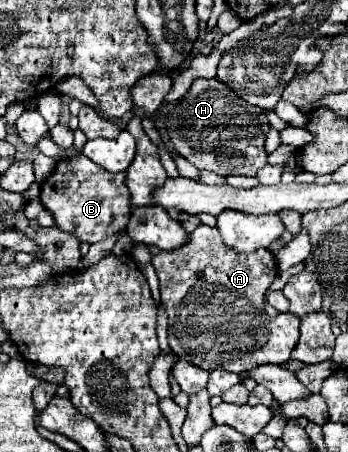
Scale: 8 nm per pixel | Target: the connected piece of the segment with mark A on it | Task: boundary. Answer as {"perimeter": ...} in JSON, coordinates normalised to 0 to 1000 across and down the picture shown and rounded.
{"perimeter":[[[566,500],[526,544],[440,566],[440,588],[463,628],[463,673],[486,699],[486,765],[497,783],[572,814],[704,823],[744,805],[813,805],[859,752],[859,704],[807,690],[790,704],[756,690],[756,650],[796,615],[796,584],[773,553],[733,553],[716,566],[675,566],[641,549],[624,504]]]}

